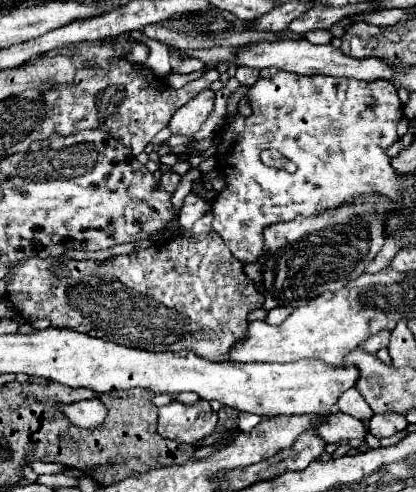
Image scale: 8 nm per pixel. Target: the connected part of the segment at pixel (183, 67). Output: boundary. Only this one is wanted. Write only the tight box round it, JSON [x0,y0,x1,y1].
[170,55,204,74]

